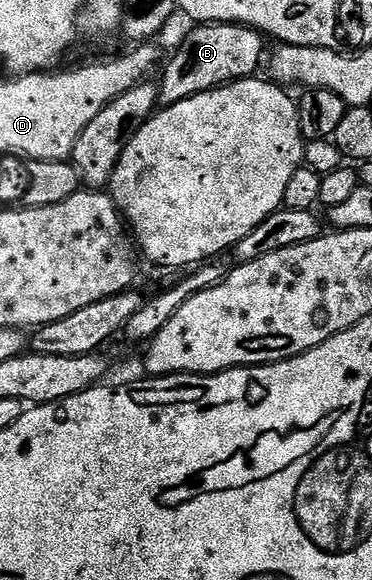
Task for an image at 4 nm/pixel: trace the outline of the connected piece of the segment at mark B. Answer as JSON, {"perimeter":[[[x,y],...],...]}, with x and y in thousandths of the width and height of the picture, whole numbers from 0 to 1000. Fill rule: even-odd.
{"perimeter":[[[532,41],[489,69],[489,78],[468,90],[468,98],[444,105],[433,119],[435,138],[422,140],[425,176],[435,186],[457,186],[473,176],[495,176],[527,162],[565,159],[602,145],[624,145],[634,138],[680,133],[694,116],[707,116],[710,98],[718,95],[718,64],[683,48],[659,48],[653,41]]]}

